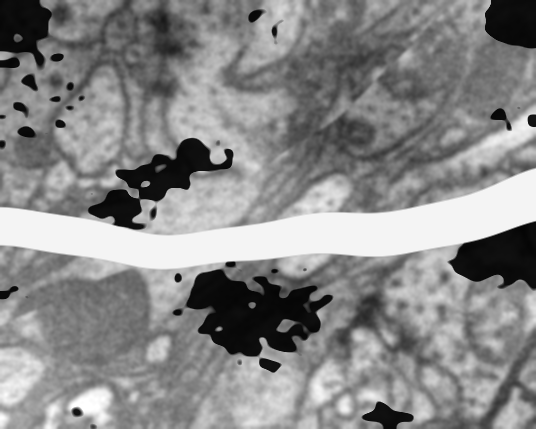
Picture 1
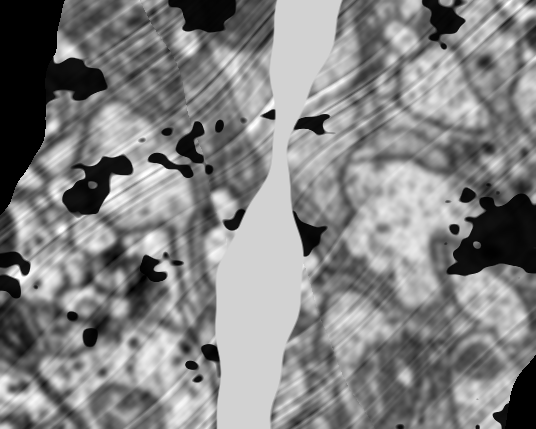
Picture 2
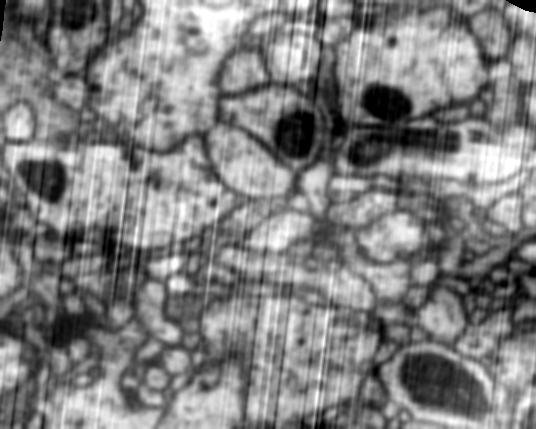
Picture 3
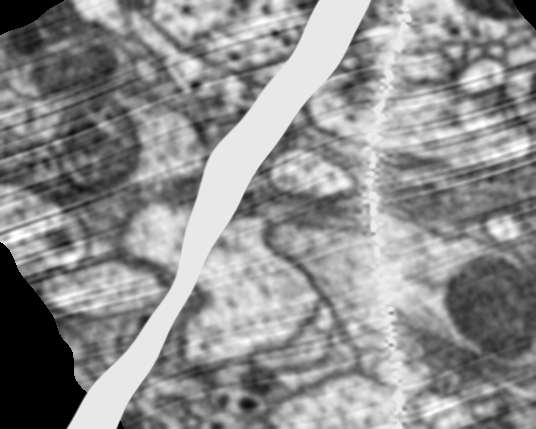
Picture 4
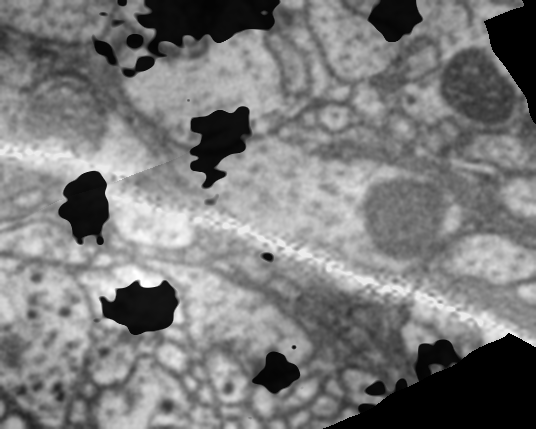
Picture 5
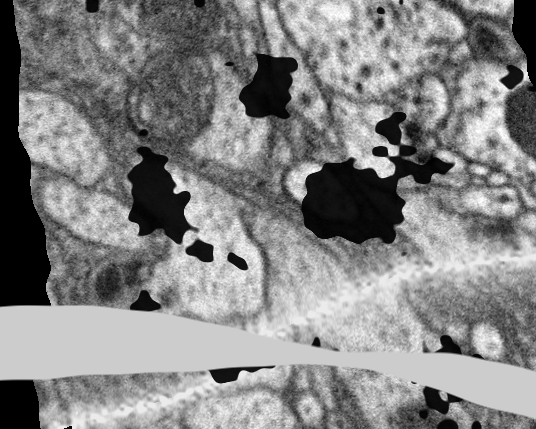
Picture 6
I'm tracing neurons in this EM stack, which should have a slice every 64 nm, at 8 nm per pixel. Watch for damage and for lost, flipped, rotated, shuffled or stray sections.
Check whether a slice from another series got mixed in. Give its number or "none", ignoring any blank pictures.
3

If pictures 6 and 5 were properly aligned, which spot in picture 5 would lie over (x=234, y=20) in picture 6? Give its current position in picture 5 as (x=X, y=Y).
(x=1, y=196)

